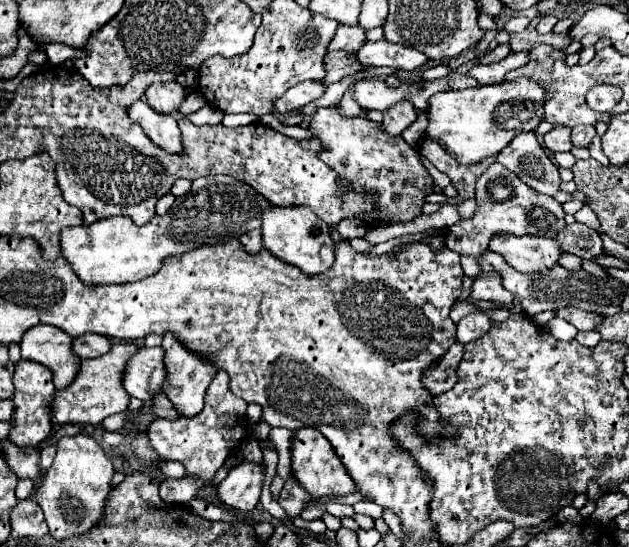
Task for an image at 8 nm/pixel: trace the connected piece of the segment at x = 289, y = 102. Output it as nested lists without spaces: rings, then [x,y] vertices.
[[[303,81],[291,87],[283,97],[275,101],[275,113],[293,113],[305,107],[307,103],[319,99],[325,93],[325,87],[317,81]]]

